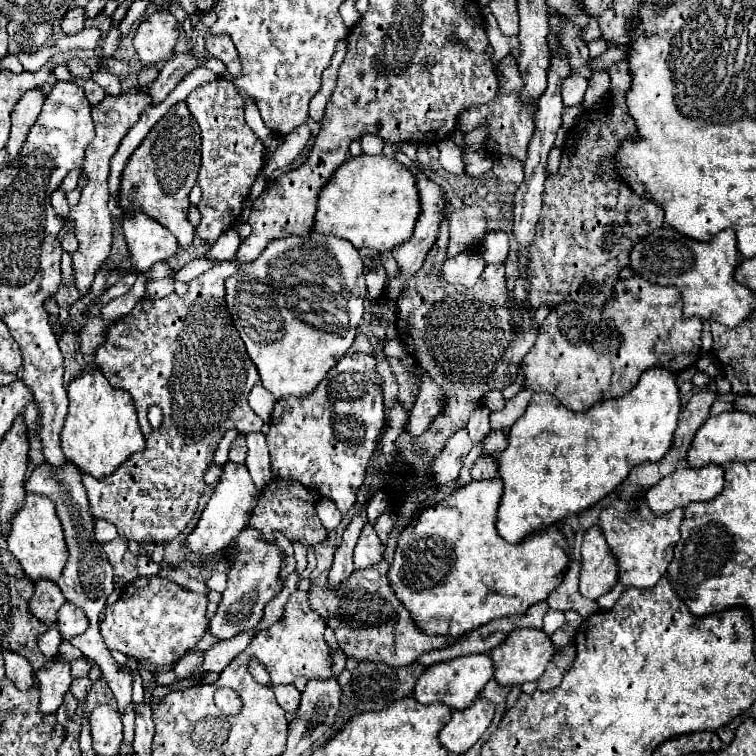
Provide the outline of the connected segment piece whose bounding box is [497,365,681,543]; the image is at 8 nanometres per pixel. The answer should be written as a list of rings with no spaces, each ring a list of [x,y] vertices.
[[[659,365],[647,369],[627,395],[597,401],[583,413],[567,411],[553,395],[535,393],[525,415],[511,427],[507,449],[499,455],[499,477],[505,483],[505,493],[497,513],[499,535],[509,543],[519,543],[525,535],[561,523],[567,513],[579,513],[615,491],[635,465],[643,461],[659,461],[671,447],[679,411],[681,397],[677,375]]]

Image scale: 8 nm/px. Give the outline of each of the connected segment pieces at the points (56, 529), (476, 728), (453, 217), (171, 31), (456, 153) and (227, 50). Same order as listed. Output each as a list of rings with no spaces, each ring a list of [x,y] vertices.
[[[27,493],[23,507],[15,513],[15,517],[11,521],[7,547],[17,557],[25,575],[31,581],[37,581],[37,579],[43,579],[43,577],[49,579],[49,581],[59,579],[59,575],[63,571],[63,565],[67,561],[67,545],[65,545],[63,527],[61,527],[57,515],[55,515],[53,503],[47,501],[41,495]]]
[[[477,697],[473,705],[463,711],[453,711],[451,721],[439,731],[441,745],[455,755],[465,753],[487,731],[493,721],[493,711],[495,705],[483,697]]]
[[[465,205],[459,211],[449,215],[449,247],[447,255],[455,257],[477,245],[477,241],[485,235],[485,213],[479,205]]]
[[[161,9],[143,19],[133,37],[139,61],[149,67],[161,59],[169,59],[179,37],[179,23],[171,11]]]
[[[451,137],[443,139],[437,143],[439,150],[439,163],[445,171],[449,173],[465,173],[465,155],[461,153],[461,149],[451,141]]]
[[[209,35],[205,47],[207,47],[209,55],[213,55],[213,57],[221,59],[223,63],[227,63],[231,75],[239,75],[239,71],[241,71],[239,53],[237,53],[237,49],[235,49],[229,35]]]

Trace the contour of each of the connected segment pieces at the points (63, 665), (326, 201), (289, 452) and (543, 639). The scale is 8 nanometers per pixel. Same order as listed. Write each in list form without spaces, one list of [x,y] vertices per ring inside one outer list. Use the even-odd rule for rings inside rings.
[[[63,659],[51,661],[47,663],[47,667],[39,669],[35,677],[39,681],[39,713],[53,715],[63,703],[63,693],[69,691],[69,685],[73,681],[69,663]]]
[[[359,155],[347,159],[321,189],[313,229],[323,235],[347,239],[355,249],[371,247],[387,251],[411,237],[417,215],[419,195],[415,177],[399,161],[385,155]]]
[[[367,353],[345,355],[337,361],[337,365],[329,371],[327,379],[323,379],[317,389],[309,397],[283,397],[275,403],[269,431],[267,431],[267,447],[271,453],[271,471],[273,477],[285,481],[299,481],[311,491],[319,491],[333,499],[341,513],[347,513],[353,503],[357,489],[363,483],[367,461],[373,455],[377,437],[383,425],[383,389],[381,377],[377,373],[377,359]]]
[[[515,629],[507,635],[507,639],[499,647],[495,647],[491,651],[491,657],[495,663],[495,679],[503,687],[521,685],[525,681],[537,681],[543,675],[553,653],[555,653],[555,647],[551,643],[551,637],[545,631],[541,631],[541,629]]]

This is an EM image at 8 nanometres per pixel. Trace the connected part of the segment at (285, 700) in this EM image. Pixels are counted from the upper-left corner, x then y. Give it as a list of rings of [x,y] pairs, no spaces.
[[[279,685],[279,687],[275,687],[275,697],[277,697],[277,703],[289,713],[295,713],[299,703],[301,703],[301,691],[297,691],[295,685]]]

